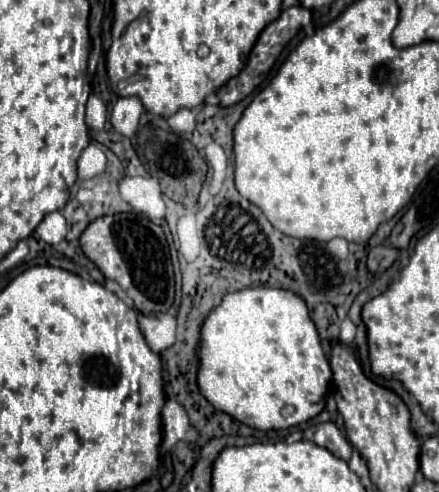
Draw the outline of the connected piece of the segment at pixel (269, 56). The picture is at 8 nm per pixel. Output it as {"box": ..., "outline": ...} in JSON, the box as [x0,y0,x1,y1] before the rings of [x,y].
{"box":[218,7,312,107],"outline":[[[290,7],[290,9],[286,9],[286,11],[282,11],[282,15],[276,19],[276,21],[272,21],[264,31],[262,31],[262,35],[258,37],[258,41],[256,41],[256,45],[252,47],[252,53],[250,53],[250,59],[248,59],[248,65],[246,65],[246,69],[238,75],[238,77],[234,77],[234,79],[230,79],[228,83],[226,83],[226,87],[222,87],[220,91],[218,91],[218,97],[220,97],[220,105],[224,105],[224,107],[228,107],[228,105],[234,105],[234,103],[238,103],[242,97],[246,97],[246,95],[250,95],[260,83],[262,83],[262,79],[268,75],[268,71],[272,69],[272,65],[276,63],[276,59],[278,59],[278,55],[282,53],[282,49],[288,45],[288,41],[300,31],[300,29],[304,29],[304,27],[308,27],[310,25],[310,21],[312,21],[312,11],[310,9],[306,9],[306,7]]]}

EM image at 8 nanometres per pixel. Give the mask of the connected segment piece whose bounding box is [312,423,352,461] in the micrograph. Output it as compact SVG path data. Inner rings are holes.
M322 423L322 425L316 425L314 427L314 435L312 435L312 441L318 443L320 447L326 447L330 449L336 457L340 459L350 459L352 455L352 447L350 443L342 437L342 433L338 435L338 427L334 423Z

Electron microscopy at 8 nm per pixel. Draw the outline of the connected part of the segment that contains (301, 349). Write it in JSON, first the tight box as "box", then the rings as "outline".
{"box":[198,287,332,429],"outline":[[[254,287],[228,293],[202,327],[202,343],[198,355],[198,387],[202,395],[216,409],[232,415],[244,425],[256,429],[288,429],[310,421],[326,407],[332,369],[322,351],[318,331],[308,317],[306,303],[290,291]]]}

